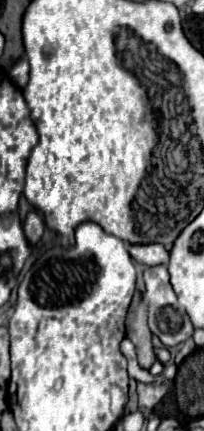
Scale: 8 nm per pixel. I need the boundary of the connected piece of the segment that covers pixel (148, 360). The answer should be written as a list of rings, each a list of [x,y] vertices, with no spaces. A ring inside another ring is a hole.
[[[140,293],[134,295],[134,301],[126,315],[126,337],[136,345],[140,367],[150,369],[156,361],[156,355],[152,349],[152,333],[146,323],[146,305],[140,299]]]

